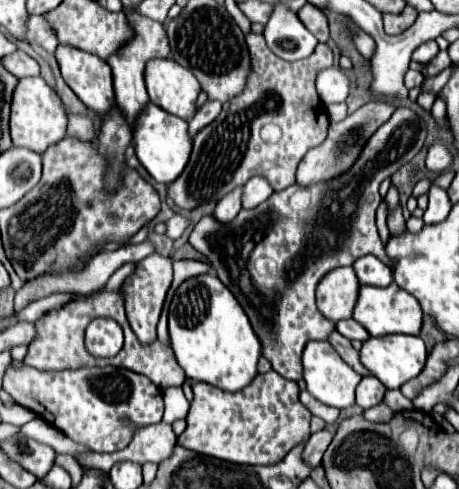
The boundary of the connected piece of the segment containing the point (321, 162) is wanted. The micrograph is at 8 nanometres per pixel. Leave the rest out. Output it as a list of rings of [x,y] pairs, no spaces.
[[[373,100],[369,104],[365,104],[363,108],[359,108],[357,112],[353,112],[351,116],[347,116],[345,120],[337,122],[337,124],[331,124],[329,126],[329,136],[327,140],[309,150],[299,168],[297,168],[297,184],[301,186],[309,186],[313,182],[319,182],[319,180],[331,180],[333,176],[339,176],[341,172],[349,170],[353,166],[353,162],[357,160],[357,156],[361,154],[361,148],[365,146],[365,142],[369,140],[369,136],[373,136],[373,132],[385,122],[389,120],[389,116],[395,112],[395,106],[393,104],[385,104],[381,100]]]

